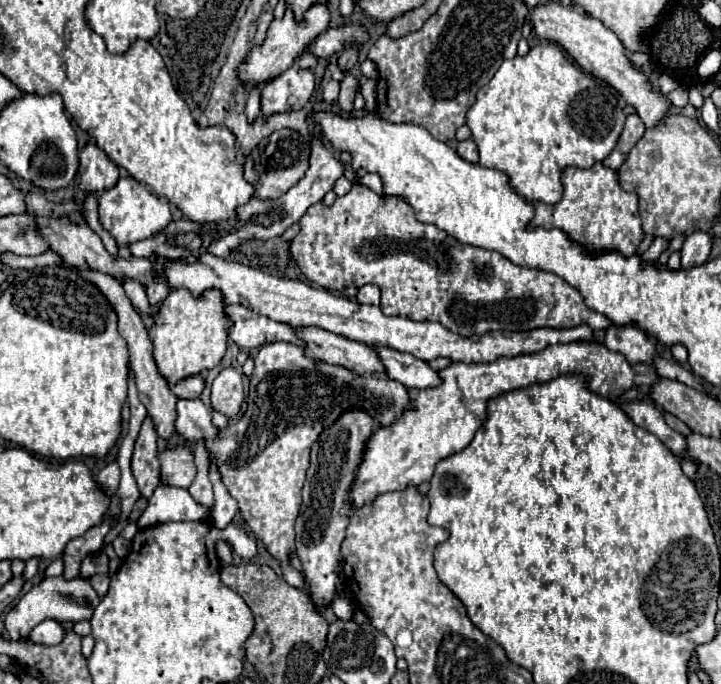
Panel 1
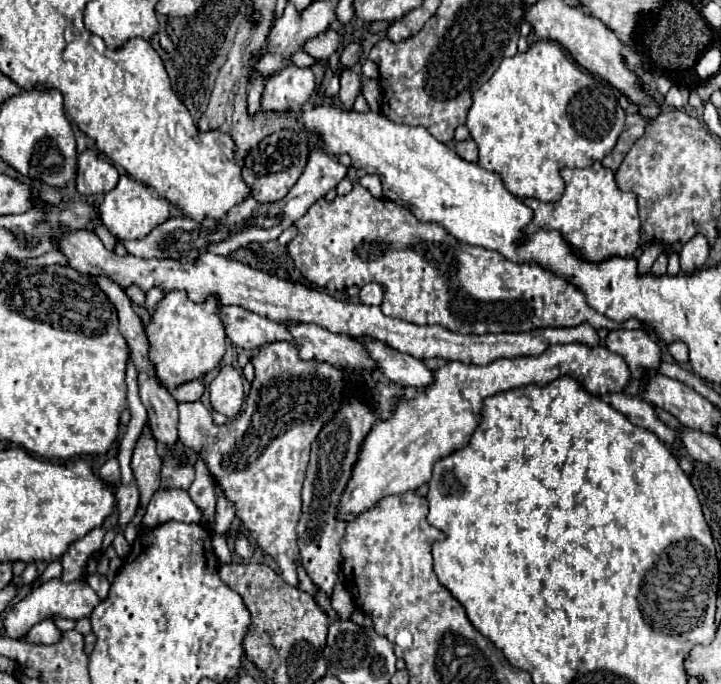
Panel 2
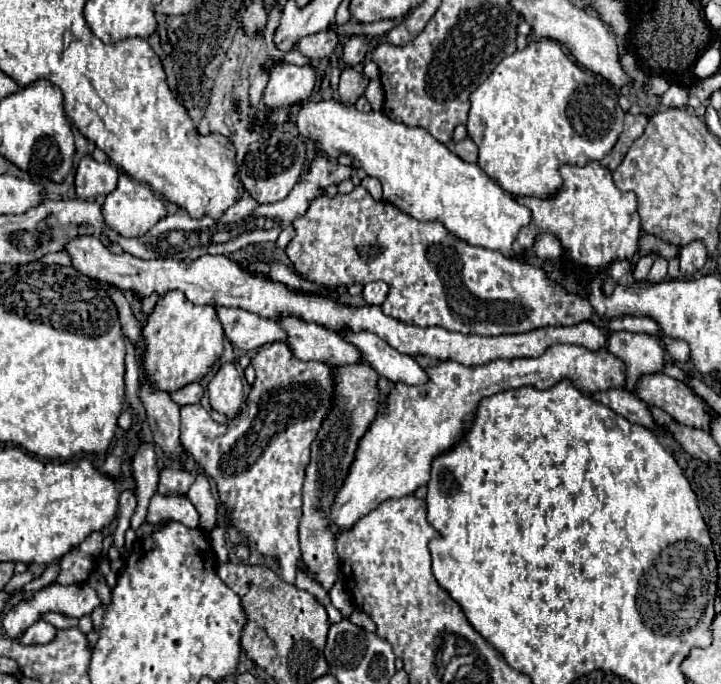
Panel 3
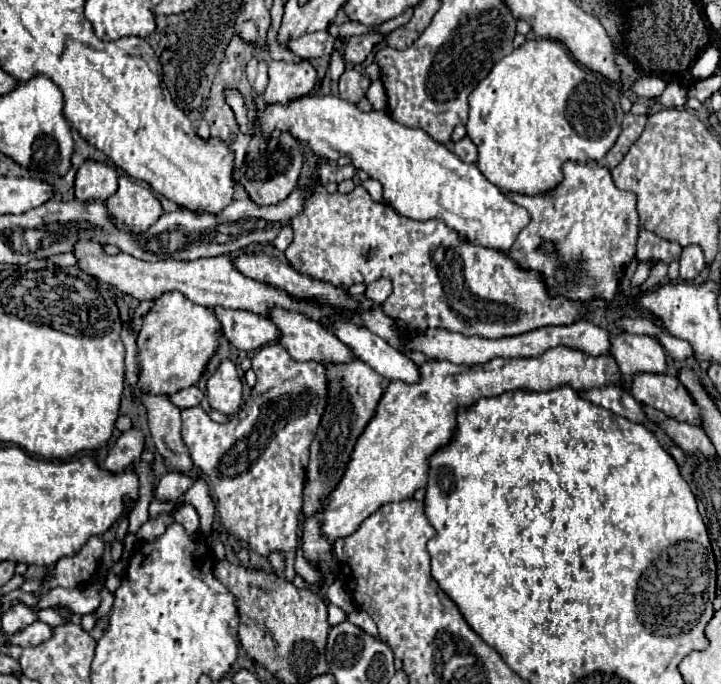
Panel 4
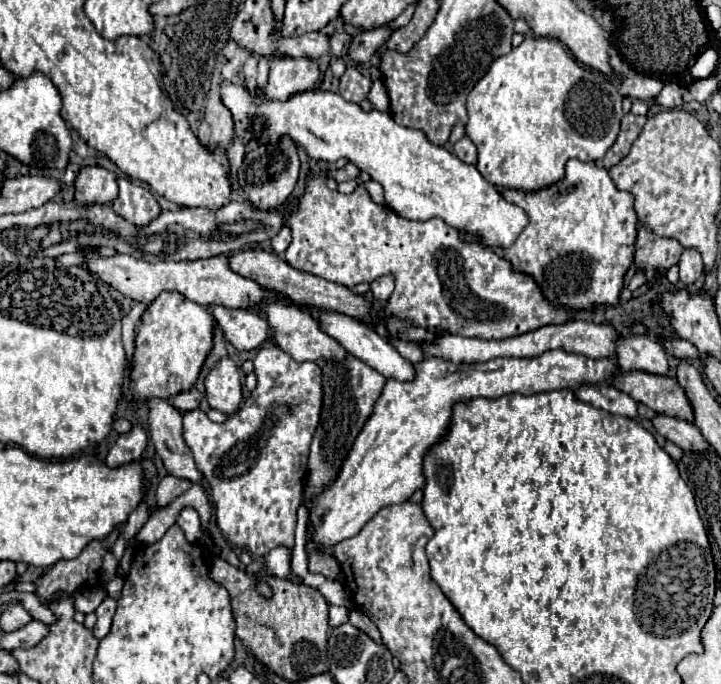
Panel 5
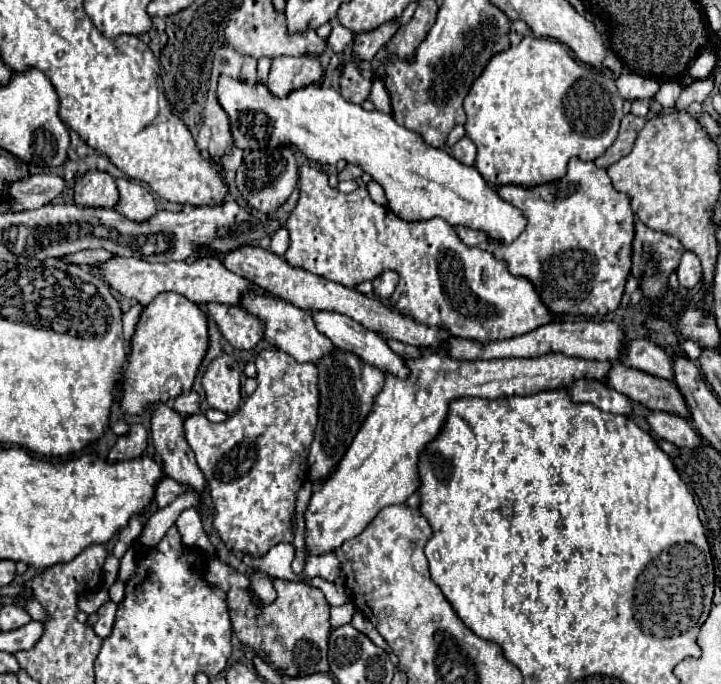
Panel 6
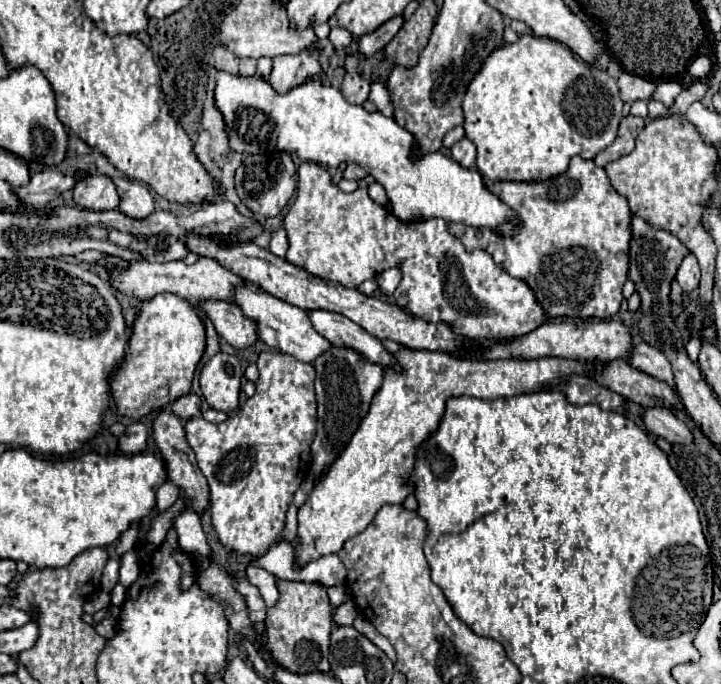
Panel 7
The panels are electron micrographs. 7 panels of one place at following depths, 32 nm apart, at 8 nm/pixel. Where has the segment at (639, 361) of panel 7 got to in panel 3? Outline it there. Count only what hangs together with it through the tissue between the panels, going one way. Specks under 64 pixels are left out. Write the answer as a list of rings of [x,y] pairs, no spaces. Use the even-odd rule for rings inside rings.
[[[614,332],[608,338],[608,352],[624,362],[626,390],[634,390],[634,384],[642,374],[664,370],[664,348],[648,334]]]

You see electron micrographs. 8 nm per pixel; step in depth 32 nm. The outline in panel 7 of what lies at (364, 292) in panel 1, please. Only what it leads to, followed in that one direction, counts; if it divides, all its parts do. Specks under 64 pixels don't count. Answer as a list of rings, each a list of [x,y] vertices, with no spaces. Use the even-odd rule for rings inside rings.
[[[400,266],[384,270],[382,274],[378,274],[378,286],[380,286],[380,292],[392,294],[392,292],[396,290],[396,286],[400,284],[400,280],[402,280],[402,270],[400,270]]]

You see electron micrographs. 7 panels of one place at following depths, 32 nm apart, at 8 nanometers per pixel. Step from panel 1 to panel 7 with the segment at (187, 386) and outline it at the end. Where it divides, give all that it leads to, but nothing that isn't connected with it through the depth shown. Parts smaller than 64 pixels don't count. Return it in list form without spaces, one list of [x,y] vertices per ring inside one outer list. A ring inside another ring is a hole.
[[[194,394],[182,396],[180,400],[176,400],[176,402],[170,404],[170,410],[172,410],[178,418],[182,418],[182,420],[196,418],[196,416],[200,416],[200,398],[194,396]]]

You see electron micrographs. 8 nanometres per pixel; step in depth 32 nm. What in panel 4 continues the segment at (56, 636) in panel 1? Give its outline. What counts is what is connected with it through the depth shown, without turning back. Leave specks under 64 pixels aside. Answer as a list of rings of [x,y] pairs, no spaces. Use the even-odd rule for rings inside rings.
[[[36,620],[30,626],[26,626],[24,630],[16,632],[12,636],[6,636],[4,644],[10,644],[10,646],[38,646],[44,640],[48,640],[48,636],[52,636],[52,626]]]

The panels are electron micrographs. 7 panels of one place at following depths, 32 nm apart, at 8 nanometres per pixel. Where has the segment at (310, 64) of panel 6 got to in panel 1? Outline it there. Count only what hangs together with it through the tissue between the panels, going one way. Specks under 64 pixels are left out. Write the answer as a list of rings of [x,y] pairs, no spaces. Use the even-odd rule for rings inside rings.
[[[290,66],[280,76],[268,80],[262,88],[262,116],[276,112],[302,110],[314,92],[314,76],[310,70]]]

